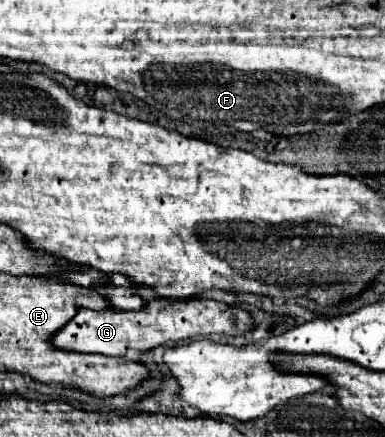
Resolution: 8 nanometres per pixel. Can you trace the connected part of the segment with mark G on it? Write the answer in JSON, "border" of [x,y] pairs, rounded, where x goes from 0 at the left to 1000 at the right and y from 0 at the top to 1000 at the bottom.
{"border":[[[416,684],[390,689],[364,712],[234,712],[208,707],[197,725],[161,748],[135,785],[171,803],[203,803],[203,808],[260,808],[260,812],[291,812],[317,817],[327,803],[390,803],[410,789],[426,789],[436,780],[473,780],[473,776],[504,776],[504,771],[540,771],[540,767],[634,767],[660,753],[660,735],[644,721],[644,712],[587,698],[551,684]]]}

